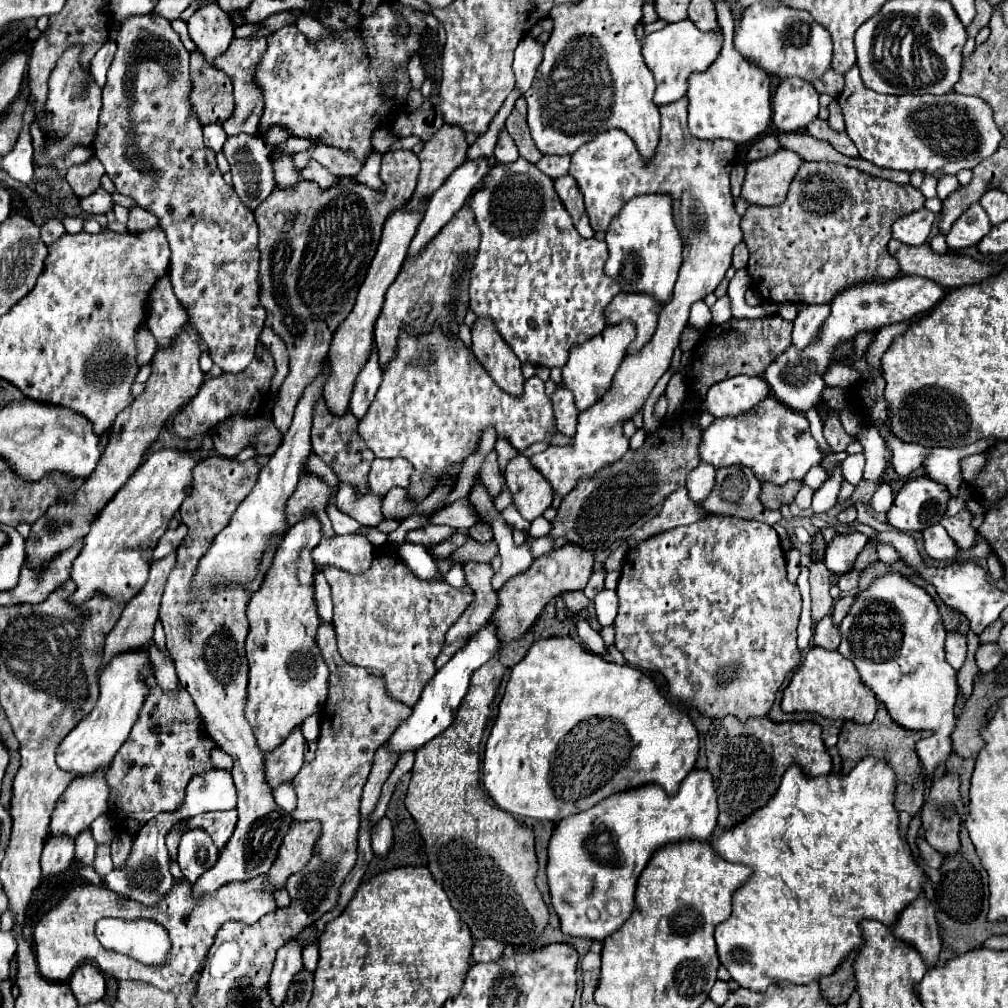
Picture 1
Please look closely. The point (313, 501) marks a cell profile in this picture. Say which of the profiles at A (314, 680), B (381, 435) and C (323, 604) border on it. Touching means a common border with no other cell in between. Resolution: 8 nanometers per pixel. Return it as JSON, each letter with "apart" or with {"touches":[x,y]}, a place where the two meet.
{"A":{"touches":[314,517]},"B":"apart","C":"apart"}

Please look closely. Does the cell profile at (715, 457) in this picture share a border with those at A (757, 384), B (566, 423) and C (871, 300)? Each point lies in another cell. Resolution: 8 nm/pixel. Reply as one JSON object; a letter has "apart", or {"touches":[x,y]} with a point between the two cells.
{"A":{"touches":[744,412]},"B":"apart","C":{"touches":[785,404]}}

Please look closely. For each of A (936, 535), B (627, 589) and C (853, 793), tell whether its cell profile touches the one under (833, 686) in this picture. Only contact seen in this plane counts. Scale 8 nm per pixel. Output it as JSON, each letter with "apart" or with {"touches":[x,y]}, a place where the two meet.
{"A":"apart","B":{"touches":[797,667]},"C":"apart"}

